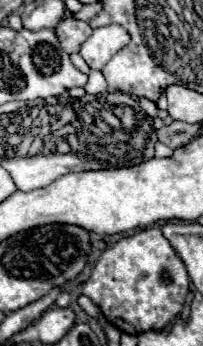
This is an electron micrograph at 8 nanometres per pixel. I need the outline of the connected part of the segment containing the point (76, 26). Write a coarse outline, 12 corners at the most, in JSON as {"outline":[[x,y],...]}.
{"outline":[[66,17],[56,27],[66,53],[78,53],[92,35],[84,21]]}

